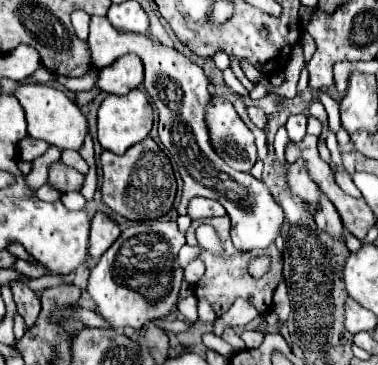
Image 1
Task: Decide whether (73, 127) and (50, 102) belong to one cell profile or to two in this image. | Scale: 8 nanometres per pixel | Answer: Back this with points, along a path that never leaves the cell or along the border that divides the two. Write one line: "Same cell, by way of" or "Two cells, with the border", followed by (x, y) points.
Same cell, by way of (63, 119)

